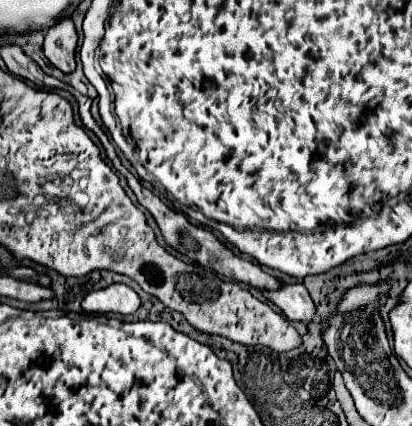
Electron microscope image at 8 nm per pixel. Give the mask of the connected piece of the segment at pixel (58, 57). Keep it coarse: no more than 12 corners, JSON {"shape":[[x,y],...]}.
{"shape":[[60,19],[44,37],[44,55],[62,73],[76,69],[78,35]]}

